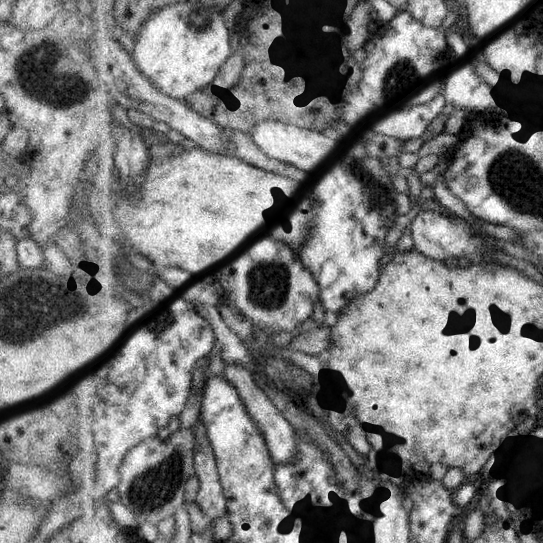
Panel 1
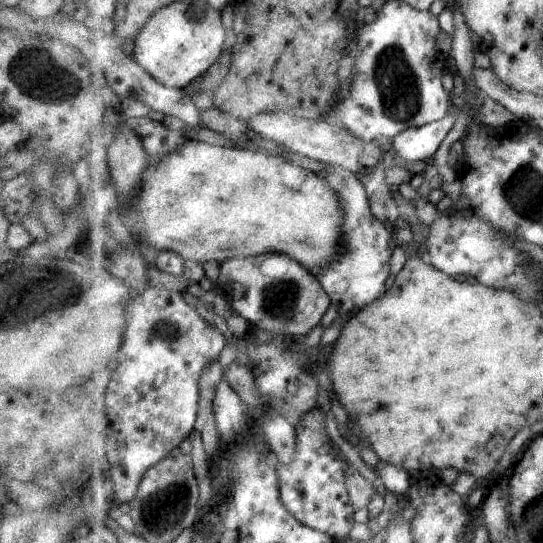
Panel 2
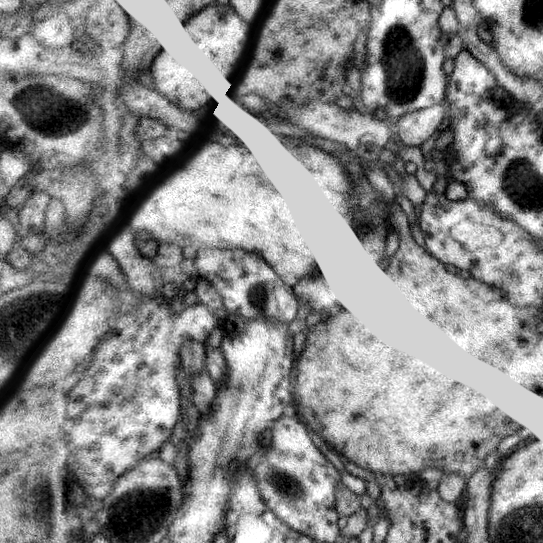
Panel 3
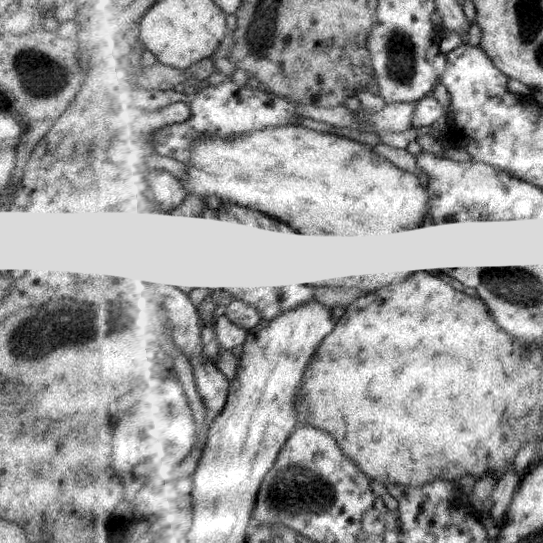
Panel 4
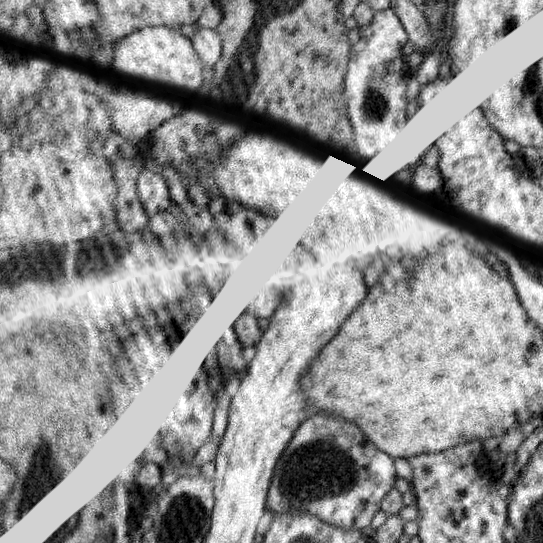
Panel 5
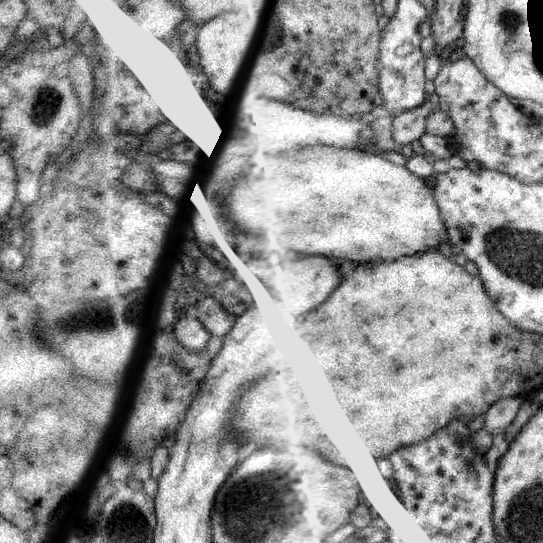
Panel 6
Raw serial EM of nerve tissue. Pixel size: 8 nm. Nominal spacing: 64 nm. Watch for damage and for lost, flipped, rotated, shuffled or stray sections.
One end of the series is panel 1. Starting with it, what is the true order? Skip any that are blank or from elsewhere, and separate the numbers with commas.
1, 2, 3, 4, 5, 6

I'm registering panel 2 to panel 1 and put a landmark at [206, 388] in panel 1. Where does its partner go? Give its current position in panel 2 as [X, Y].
[214, 400]

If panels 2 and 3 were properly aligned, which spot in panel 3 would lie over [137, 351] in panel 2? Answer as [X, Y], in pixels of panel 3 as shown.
[106, 353]

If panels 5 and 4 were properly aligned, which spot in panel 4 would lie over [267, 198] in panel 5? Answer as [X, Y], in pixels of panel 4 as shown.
[274, 197]

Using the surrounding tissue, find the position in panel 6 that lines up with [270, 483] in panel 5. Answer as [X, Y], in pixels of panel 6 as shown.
[217, 509]

